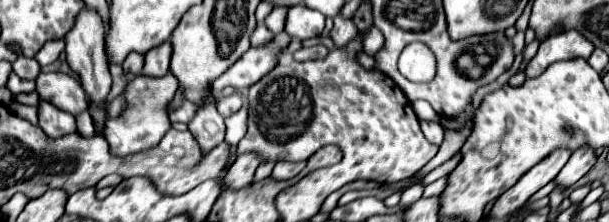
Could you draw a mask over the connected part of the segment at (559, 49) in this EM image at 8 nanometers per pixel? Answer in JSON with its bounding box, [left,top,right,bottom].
[527,31,593,77]

